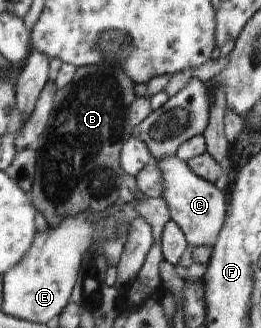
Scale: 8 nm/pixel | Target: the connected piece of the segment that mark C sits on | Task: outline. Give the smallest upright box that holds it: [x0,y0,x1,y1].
[157,156,230,248]

